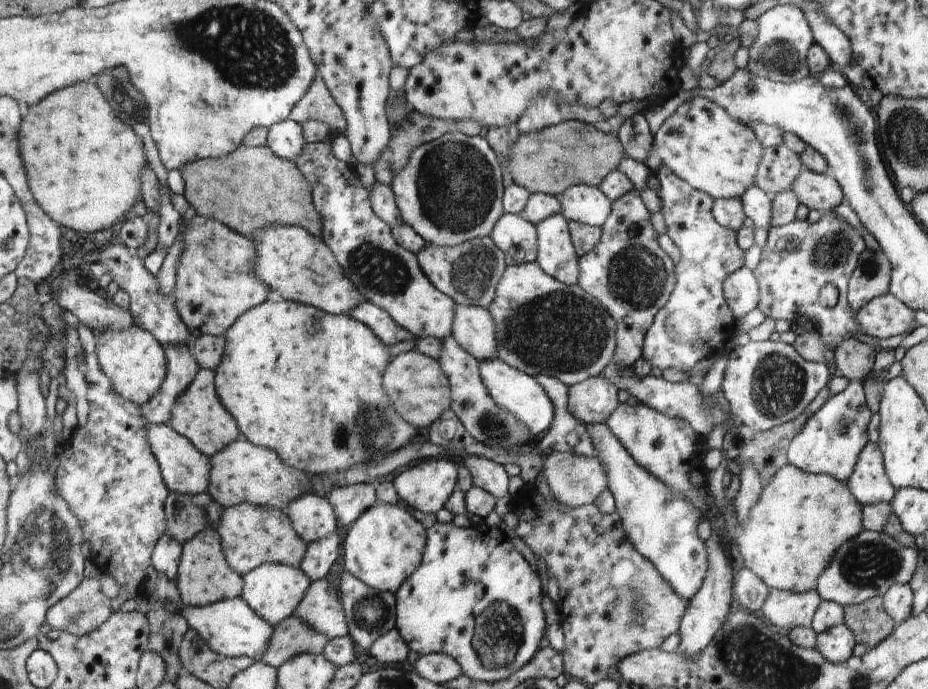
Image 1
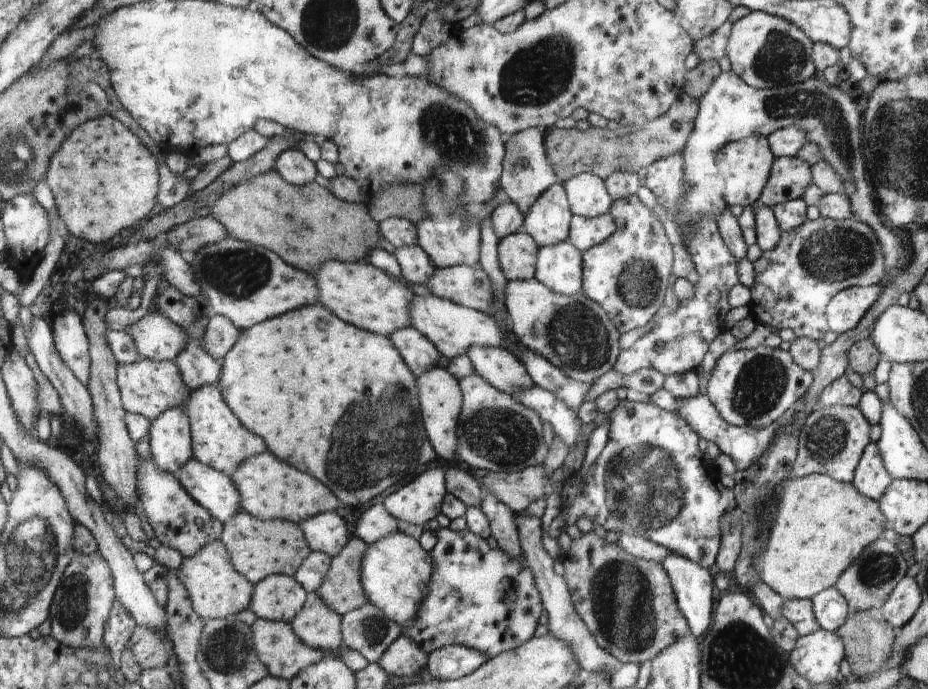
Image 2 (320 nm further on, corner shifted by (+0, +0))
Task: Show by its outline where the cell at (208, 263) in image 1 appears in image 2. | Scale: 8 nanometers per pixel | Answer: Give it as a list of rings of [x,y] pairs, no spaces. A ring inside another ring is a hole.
[[[226,237],[191,256],[200,284],[209,294],[212,314],[225,316],[243,331],[297,308],[319,304],[320,288],[315,276],[294,268],[267,248]]]

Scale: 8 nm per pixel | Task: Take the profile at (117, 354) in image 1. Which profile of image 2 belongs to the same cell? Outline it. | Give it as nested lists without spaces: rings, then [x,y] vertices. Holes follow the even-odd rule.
[[[142,358],[135,364],[119,368],[119,385],[127,412],[147,416],[151,421],[159,419],[166,411],[188,404],[192,394],[186,391],[183,370],[175,361],[155,361]]]

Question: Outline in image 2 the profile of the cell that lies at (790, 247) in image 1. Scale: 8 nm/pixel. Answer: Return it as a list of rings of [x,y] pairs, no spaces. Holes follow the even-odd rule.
[[[818,217],[814,220],[807,219],[806,222],[802,223],[798,228],[795,228],[794,231],[786,232],[781,231],[781,237],[776,245],[776,248],[773,248],[769,251],[764,251],[760,258],[753,262],[755,268],[756,282],[751,290],[751,306],[748,310],[748,313],[757,320],[758,323],[768,324],[768,326],[773,326],[777,329],[790,328],[794,331],[794,334],[797,337],[806,337],[810,340],[818,341],[824,338],[824,334],[830,329],[830,326],[827,324],[827,307],[830,306],[831,299],[839,294],[840,291],[847,289],[848,287],[867,287],[870,285],[877,285],[882,278],[884,278],[884,259],[885,256],[882,256],[882,244],[880,240],[876,240],[876,232],[873,231],[873,228],[866,224],[864,221],[850,218],[850,219],[829,219],[828,217]]]

